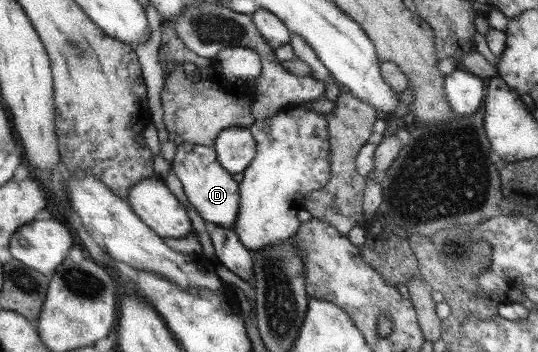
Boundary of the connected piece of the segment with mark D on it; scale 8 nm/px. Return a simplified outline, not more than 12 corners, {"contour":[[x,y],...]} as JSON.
{"contour":[[184,142],[170,163],[205,222],[236,225],[242,196],[214,146]]}

